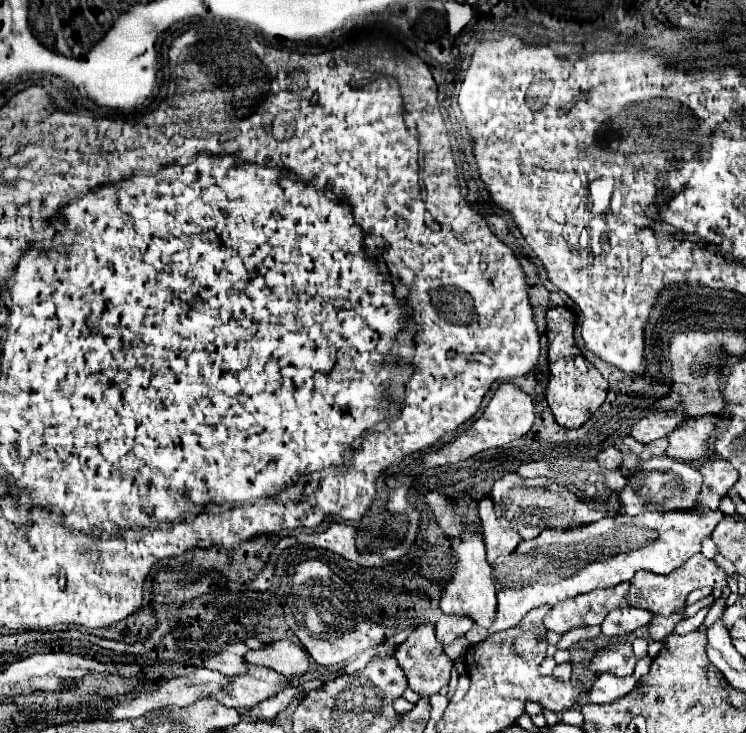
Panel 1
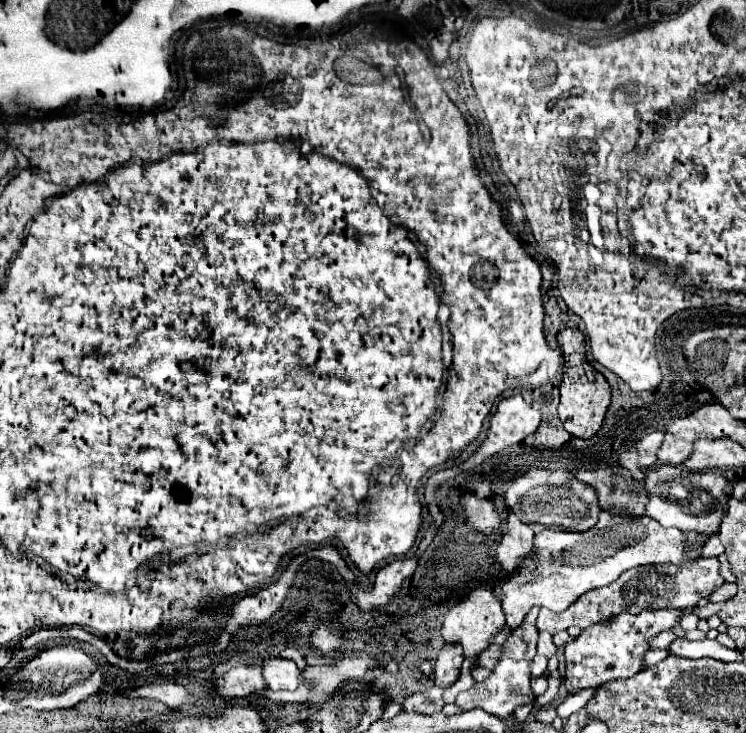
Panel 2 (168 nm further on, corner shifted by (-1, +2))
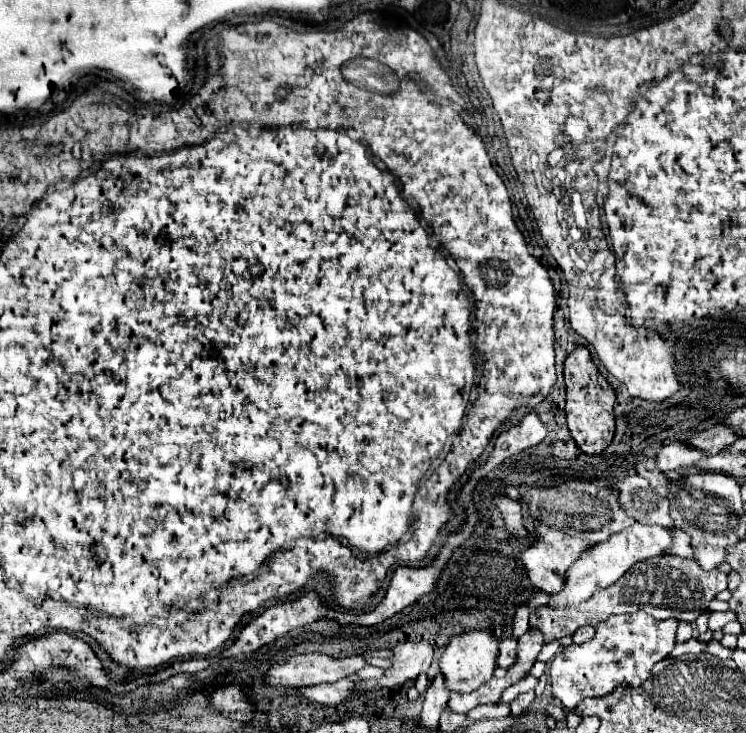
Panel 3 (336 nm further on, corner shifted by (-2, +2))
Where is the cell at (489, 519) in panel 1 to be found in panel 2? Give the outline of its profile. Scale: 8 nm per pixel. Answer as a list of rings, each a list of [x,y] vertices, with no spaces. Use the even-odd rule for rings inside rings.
[[[509,511],[509,519],[505,523],[507,533],[501,537],[497,547],[497,561],[507,571],[517,571],[523,557],[527,557],[533,551],[535,533],[529,525],[521,523],[513,511]]]

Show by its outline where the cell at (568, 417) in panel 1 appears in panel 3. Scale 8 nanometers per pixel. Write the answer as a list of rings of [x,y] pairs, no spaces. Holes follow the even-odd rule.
[[[572,351],[566,359],[566,371],[564,371],[564,377],[566,377],[566,419],[568,419],[568,429],[574,437],[574,441],[578,443],[578,447],[588,453],[588,455],[596,455],[596,453],[602,453],[612,437],[614,437],[614,401],[616,401],[616,395],[614,395],[614,389],[612,385],[598,373],[598,369],[594,367],[594,363],[584,363],[584,369],[582,365],[574,359],[578,351]]]

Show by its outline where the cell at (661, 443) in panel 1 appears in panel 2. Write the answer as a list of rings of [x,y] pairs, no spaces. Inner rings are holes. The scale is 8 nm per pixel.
[[[665,437],[665,443],[661,445],[657,453],[657,463],[669,463],[669,465],[681,465],[689,455],[693,453],[693,443],[685,439]]]

